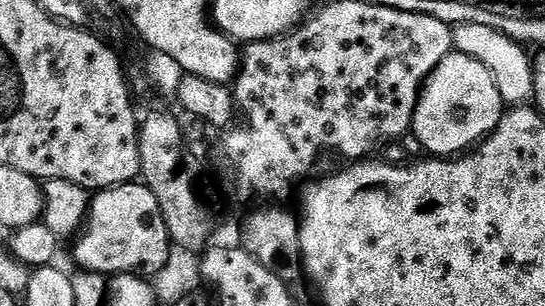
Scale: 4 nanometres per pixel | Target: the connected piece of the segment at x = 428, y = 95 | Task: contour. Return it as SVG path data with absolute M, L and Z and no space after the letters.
M449 52L432 70L432 74L422 86L422 92L418 96L418 105L414 111L414 127L412 136L418 139L418 144L423 148L423 153L434 158L453 158L459 154L465 154L475 146L482 143L490 133L496 130L504 115L504 101L500 90L496 90L496 82L492 74L476 58L472 58L463 52Z

